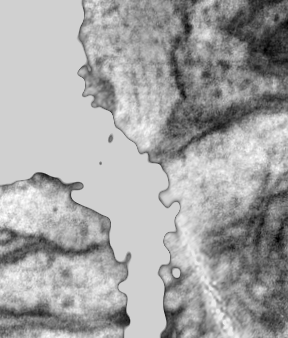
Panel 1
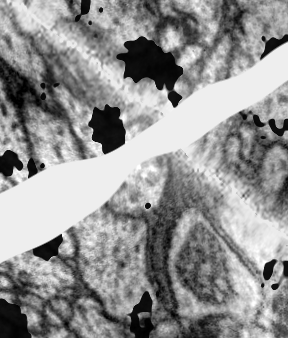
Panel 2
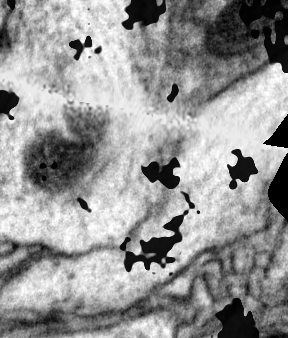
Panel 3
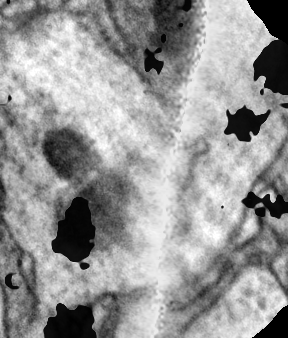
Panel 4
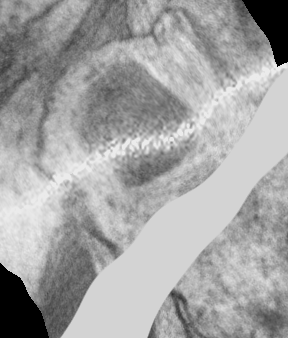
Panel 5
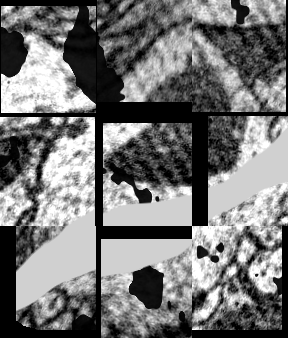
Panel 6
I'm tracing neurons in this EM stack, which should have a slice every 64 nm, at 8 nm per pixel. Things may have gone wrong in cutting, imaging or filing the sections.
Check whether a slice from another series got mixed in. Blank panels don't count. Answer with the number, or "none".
2

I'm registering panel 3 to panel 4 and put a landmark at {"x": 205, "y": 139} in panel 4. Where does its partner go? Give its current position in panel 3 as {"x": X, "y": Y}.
{"x": 192, "y": 187}

